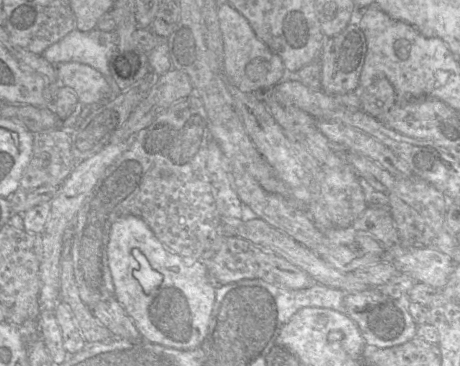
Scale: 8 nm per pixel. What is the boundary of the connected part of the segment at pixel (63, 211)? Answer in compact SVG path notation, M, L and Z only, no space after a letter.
M131 141L108 144L97 155L77 162L72 172L59 186L55 197L49 202L51 210L44 231L41 233L43 253L39 268L40 291L38 296L40 311L54 311L60 301L61 262L71 251L77 214L84 200L104 171L112 165L130 146Z

